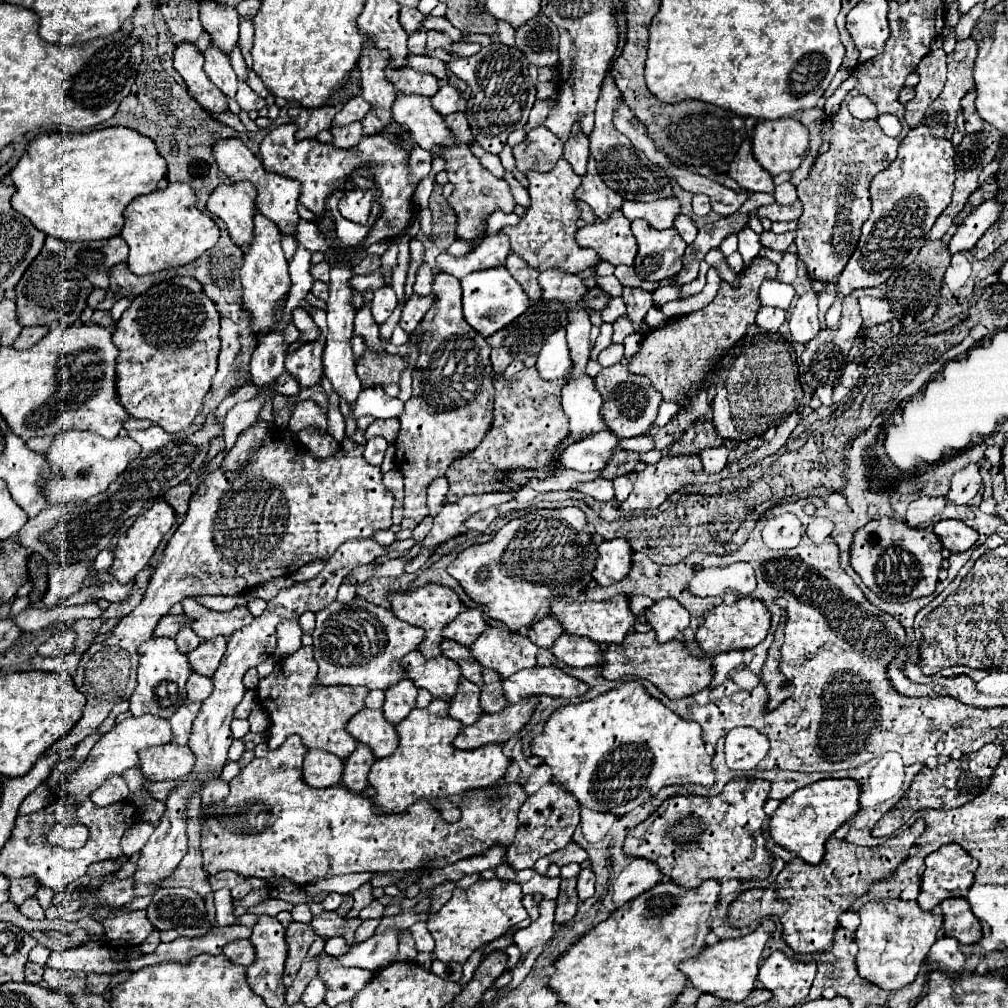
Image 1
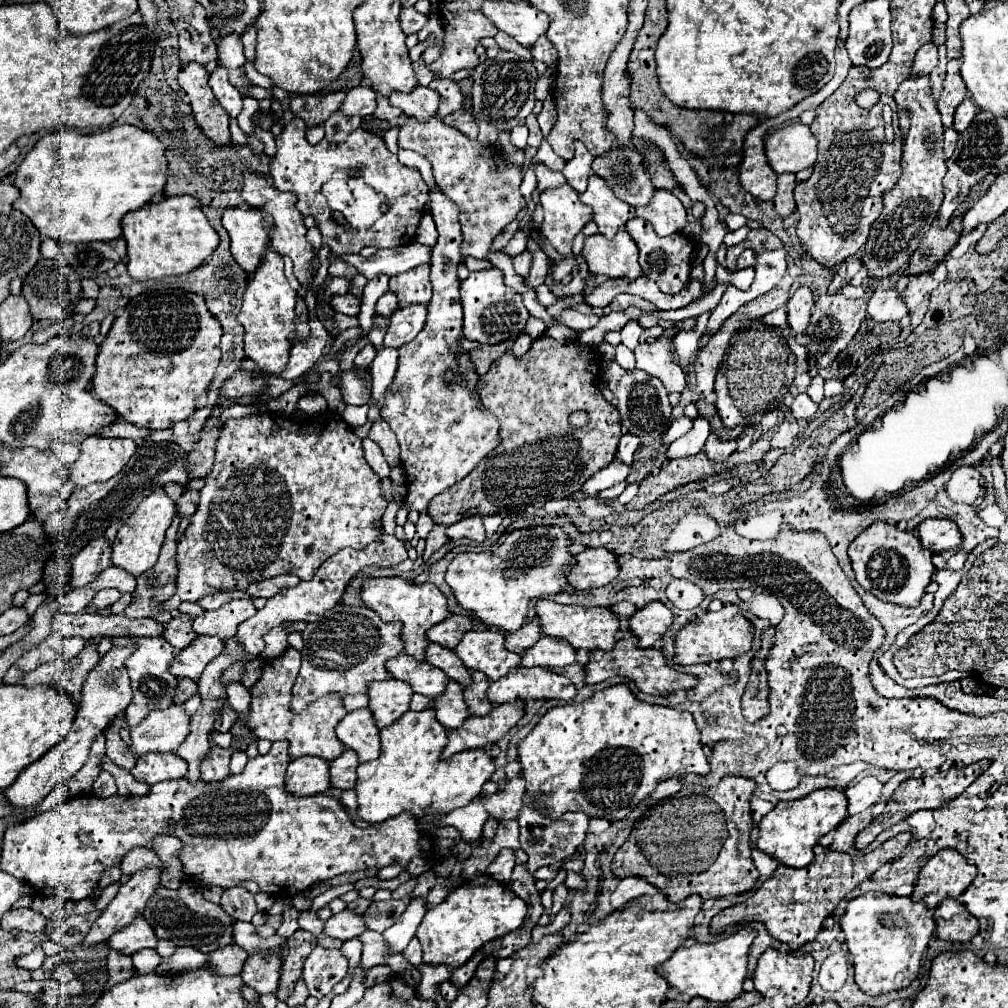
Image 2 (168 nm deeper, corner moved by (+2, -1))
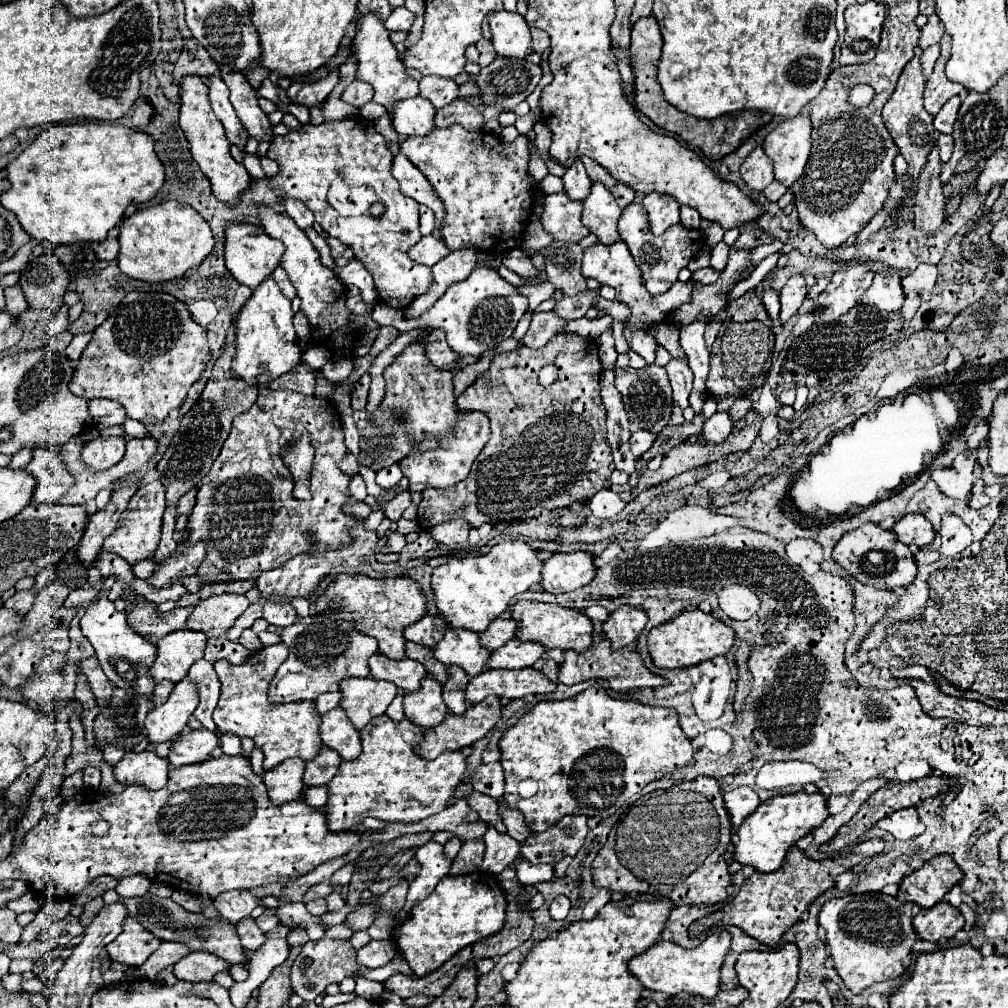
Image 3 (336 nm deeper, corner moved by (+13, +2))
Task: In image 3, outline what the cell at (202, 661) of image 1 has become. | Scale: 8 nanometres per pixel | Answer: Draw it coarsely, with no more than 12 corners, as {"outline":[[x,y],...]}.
{"outline":[[172,631],[156,643],[150,677],[176,683],[204,657],[206,635]]}

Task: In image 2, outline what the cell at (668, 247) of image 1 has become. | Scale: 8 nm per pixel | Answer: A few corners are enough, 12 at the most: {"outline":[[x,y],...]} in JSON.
{"outline":[[647,220],[625,230],[639,246],[639,264],[661,292],[677,294],[689,280],[695,242],[661,238]]}

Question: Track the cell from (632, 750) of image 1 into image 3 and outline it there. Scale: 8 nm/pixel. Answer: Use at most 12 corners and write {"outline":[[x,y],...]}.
{"outline":[[604,689],[500,739],[508,807],[542,833],[606,819],[692,765],[674,709]]}

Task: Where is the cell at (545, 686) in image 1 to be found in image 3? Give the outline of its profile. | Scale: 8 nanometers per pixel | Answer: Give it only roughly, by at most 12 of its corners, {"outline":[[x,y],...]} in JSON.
{"outline":[[532,667],[486,669],[468,681],[464,699],[520,699],[556,683]]}

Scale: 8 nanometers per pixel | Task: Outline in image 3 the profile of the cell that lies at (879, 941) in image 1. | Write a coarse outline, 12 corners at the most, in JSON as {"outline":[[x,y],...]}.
{"outline":[[824,903],[834,969],[854,995],[904,973],[914,903]]}

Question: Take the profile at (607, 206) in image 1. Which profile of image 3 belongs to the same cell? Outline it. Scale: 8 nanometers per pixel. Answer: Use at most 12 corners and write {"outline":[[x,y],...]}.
{"outline":[[594,183],[584,201],[584,227],[600,243],[620,239],[622,209],[610,191]]}

